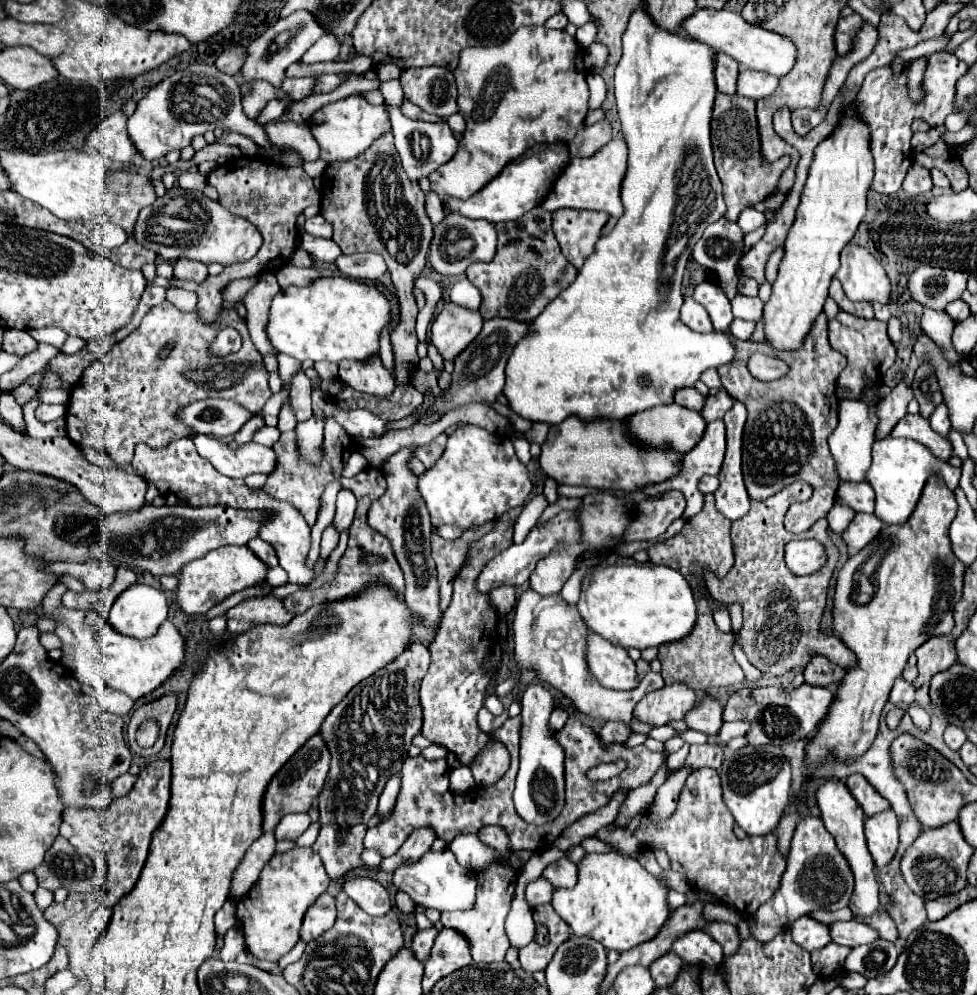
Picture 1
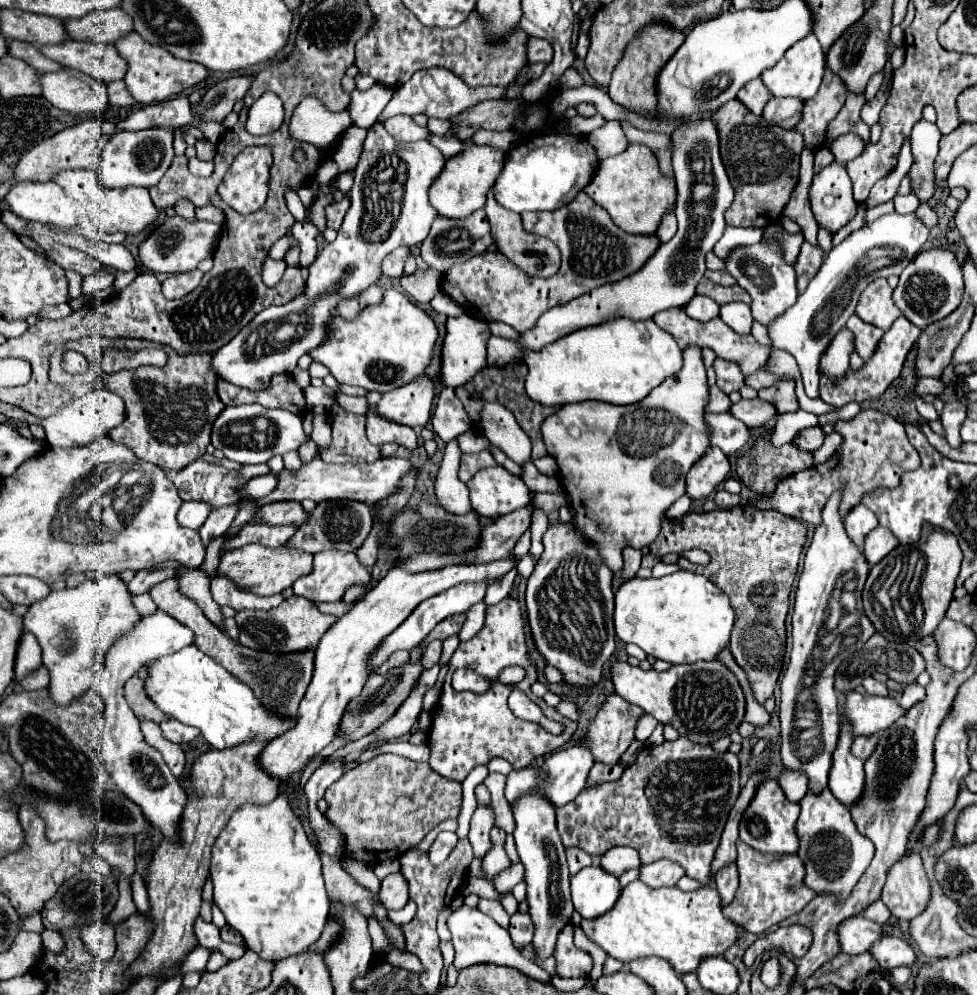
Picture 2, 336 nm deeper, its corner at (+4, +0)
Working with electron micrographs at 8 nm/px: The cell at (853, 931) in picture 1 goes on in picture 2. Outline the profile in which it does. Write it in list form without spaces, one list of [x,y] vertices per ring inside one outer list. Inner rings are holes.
[[[887,934],[875,948],[871,948],[871,954],[879,960],[879,964],[885,970],[893,970],[899,966],[913,966],[917,960],[915,950],[901,938]]]

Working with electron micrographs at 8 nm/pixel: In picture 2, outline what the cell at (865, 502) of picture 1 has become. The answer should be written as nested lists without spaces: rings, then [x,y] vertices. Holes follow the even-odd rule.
[[[863,504],[855,506],[855,508],[847,514],[845,530],[847,530],[849,540],[859,548],[859,552],[863,552],[865,536],[867,536],[877,524],[879,524],[879,522],[877,522],[875,514],[873,514],[867,506],[863,506]]]

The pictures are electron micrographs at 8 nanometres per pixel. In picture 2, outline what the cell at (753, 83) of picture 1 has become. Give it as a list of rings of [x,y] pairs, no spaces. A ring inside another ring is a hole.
[[[771,98],[771,104],[763,110],[763,118],[769,120],[771,124],[777,124],[785,130],[793,130],[803,116],[803,102],[795,98]]]

